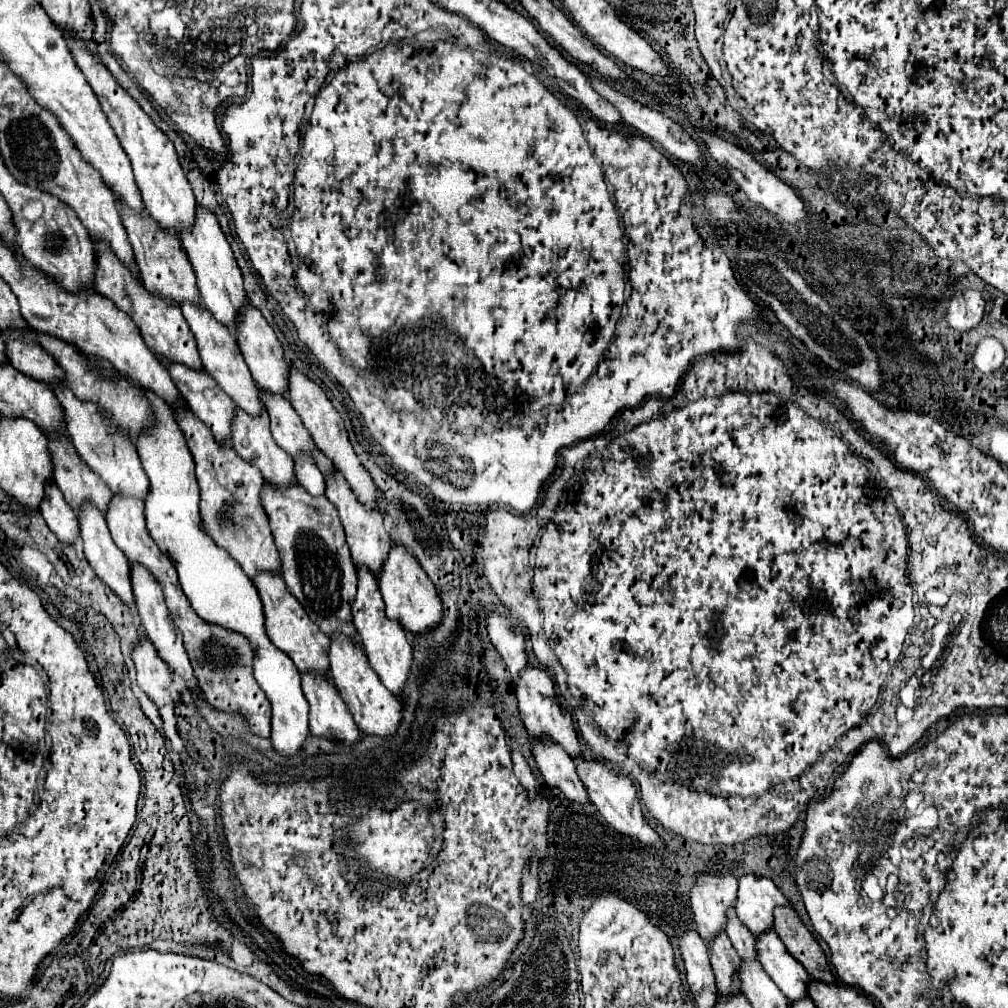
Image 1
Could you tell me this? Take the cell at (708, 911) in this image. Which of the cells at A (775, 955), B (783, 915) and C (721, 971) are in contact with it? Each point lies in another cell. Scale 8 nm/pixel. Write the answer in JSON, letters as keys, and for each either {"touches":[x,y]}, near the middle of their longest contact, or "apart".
{"A":"apart","B":"apart","C":{"touches":[715,937]}}

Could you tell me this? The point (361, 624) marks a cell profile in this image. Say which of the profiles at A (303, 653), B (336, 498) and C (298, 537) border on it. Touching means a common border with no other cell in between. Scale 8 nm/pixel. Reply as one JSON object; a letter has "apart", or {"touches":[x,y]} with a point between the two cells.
{"A":"apart","B":{"touches":[368,571]},"C":{"touches":[351,608]}}

